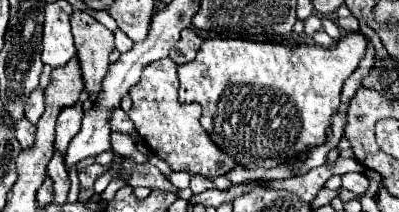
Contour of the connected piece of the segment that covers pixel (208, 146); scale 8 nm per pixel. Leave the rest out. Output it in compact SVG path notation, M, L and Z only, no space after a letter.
M171 58L151 62L143 70L141 82L131 90L133 106L129 110L129 118L135 122L141 140L145 140L149 150L163 158L173 172L187 172L191 176L201 174L211 180L231 172L237 166L237 162L231 156L227 156L199 124L201 106L181 104L177 100L177 90L177 64Z

